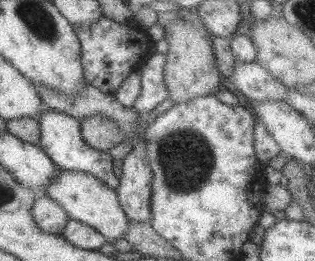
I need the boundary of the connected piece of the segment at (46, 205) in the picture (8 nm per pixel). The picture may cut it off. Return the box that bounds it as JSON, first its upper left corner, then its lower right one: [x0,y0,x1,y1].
[29,194,69,234]

